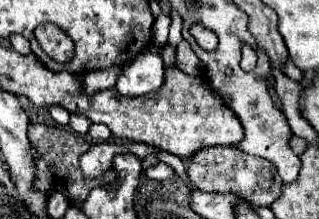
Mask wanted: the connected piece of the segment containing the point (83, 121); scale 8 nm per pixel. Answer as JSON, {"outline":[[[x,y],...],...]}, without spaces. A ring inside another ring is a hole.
{"outline":[[[72,115],[70,117],[70,127],[79,135],[86,135],[92,122],[83,115]]]}

